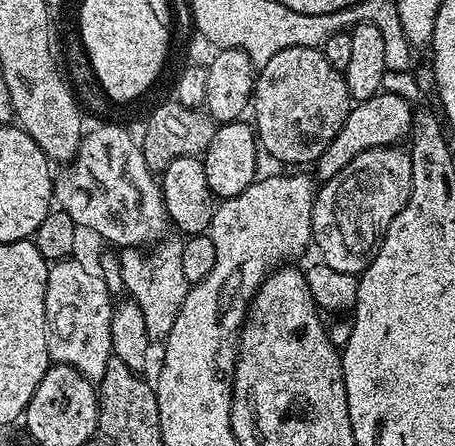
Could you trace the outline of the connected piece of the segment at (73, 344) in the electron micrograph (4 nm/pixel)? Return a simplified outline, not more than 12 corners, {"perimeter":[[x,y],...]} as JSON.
{"perimeter":[[72,259],[47,275],[50,362],[100,383],[111,347],[106,278]]}

